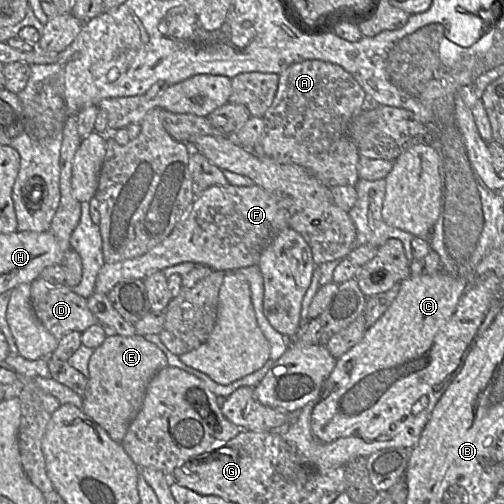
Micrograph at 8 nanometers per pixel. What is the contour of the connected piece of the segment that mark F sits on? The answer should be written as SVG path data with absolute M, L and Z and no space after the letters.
M214 185L196 196L189 213L160 243L142 255L106 263L100 269L95 293L107 295L119 282L142 279L182 262L204 264L213 271L232 271L257 265L263 249L283 230L289 228L294 199L288 194L270 194L262 187Z

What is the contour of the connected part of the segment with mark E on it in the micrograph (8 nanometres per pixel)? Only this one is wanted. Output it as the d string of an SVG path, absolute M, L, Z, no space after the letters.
M144 336L107 337L94 349L88 363L88 387L81 410L99 424L116 442L123 440L127 429L140 411L147 386L154 375L168 367L166 355Z

